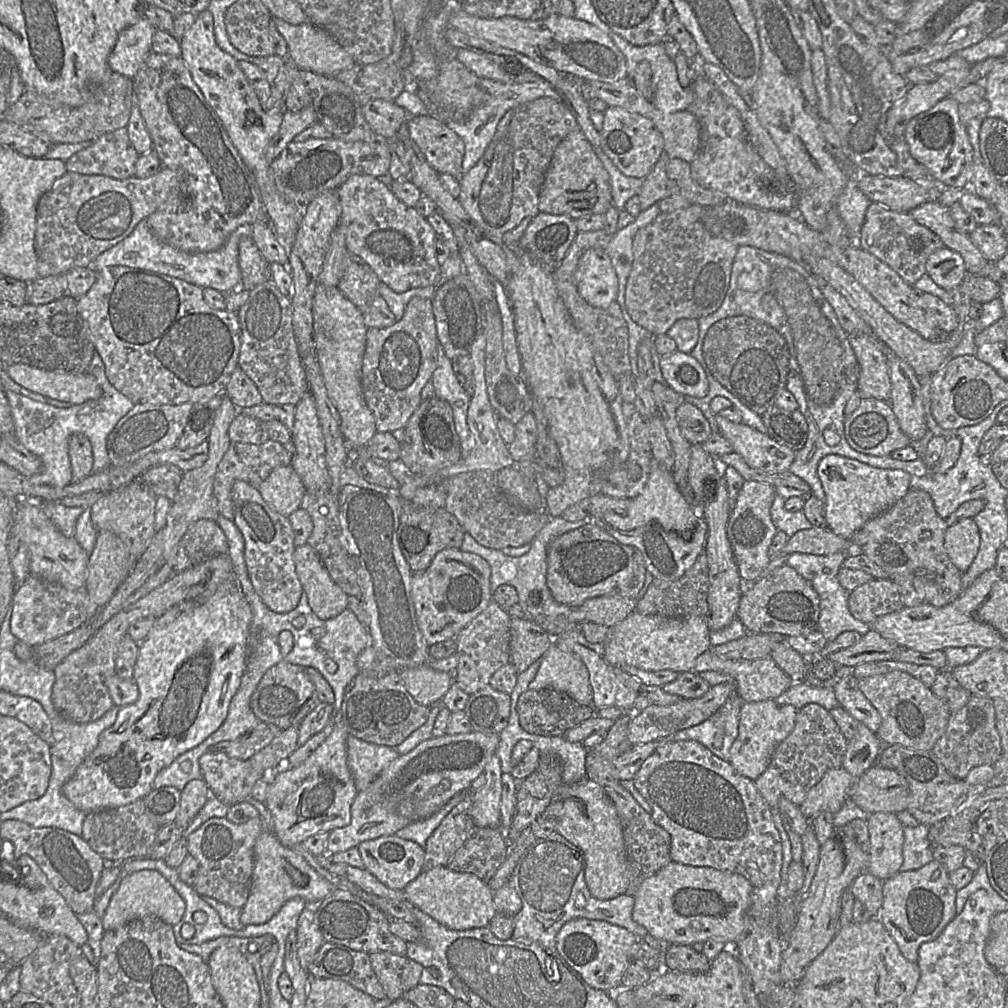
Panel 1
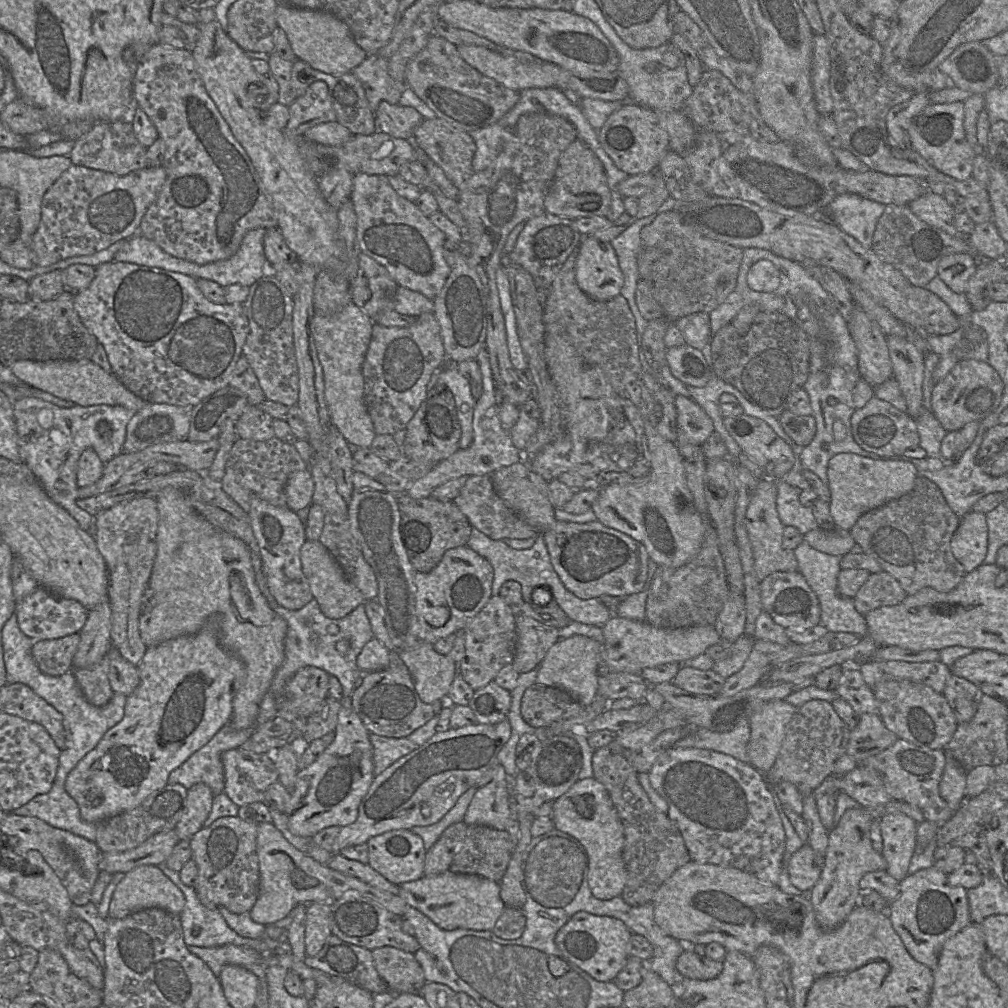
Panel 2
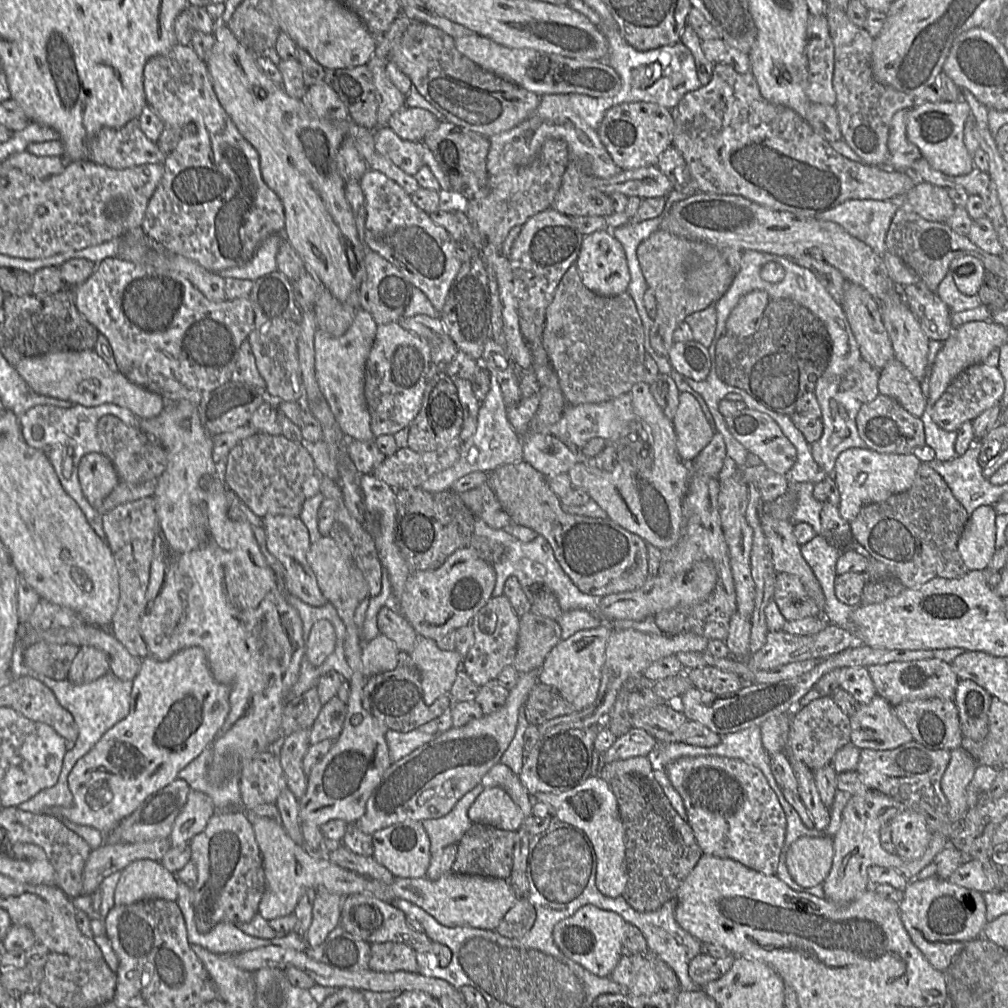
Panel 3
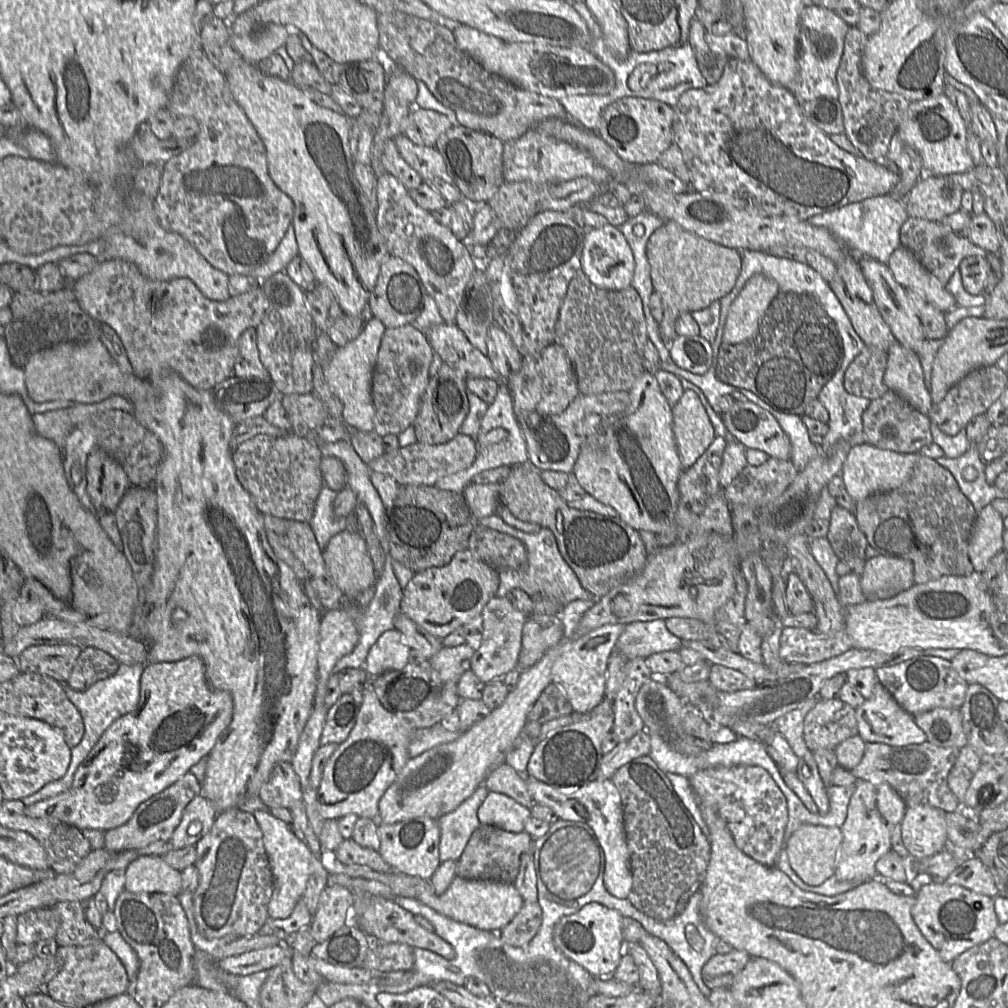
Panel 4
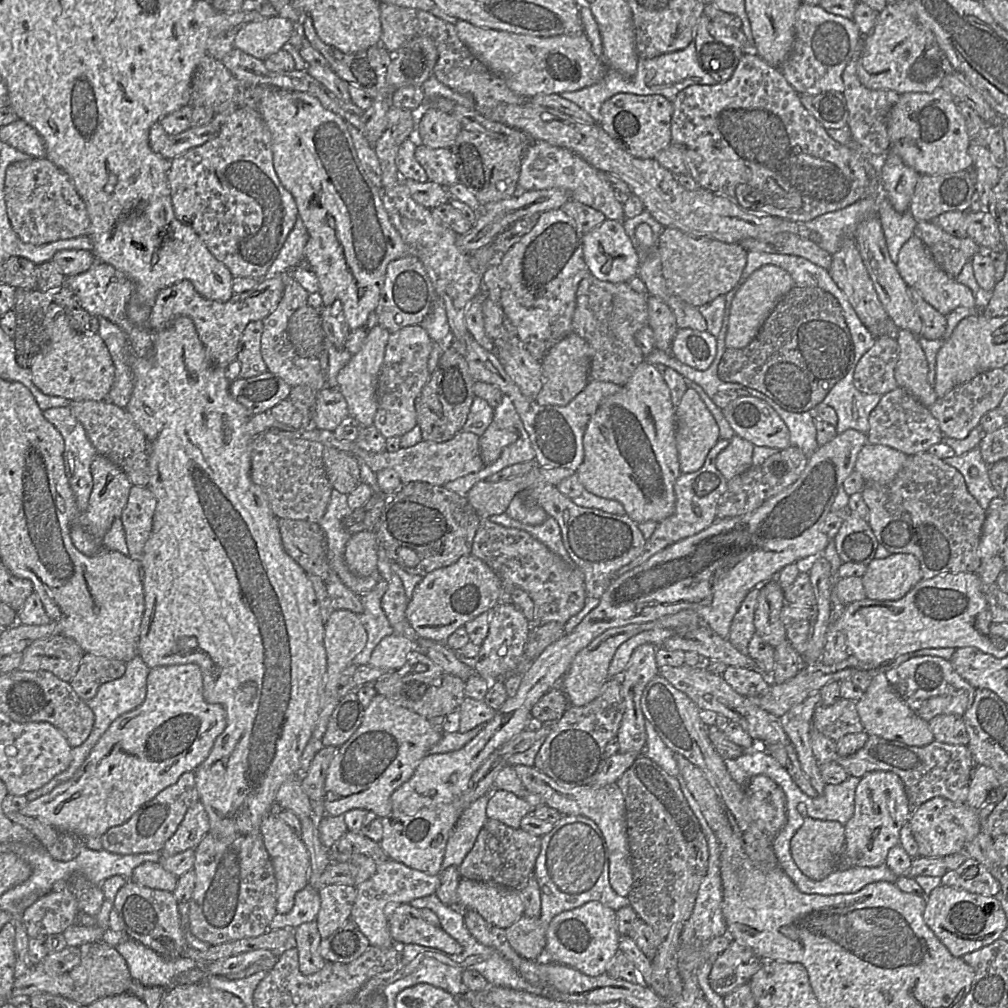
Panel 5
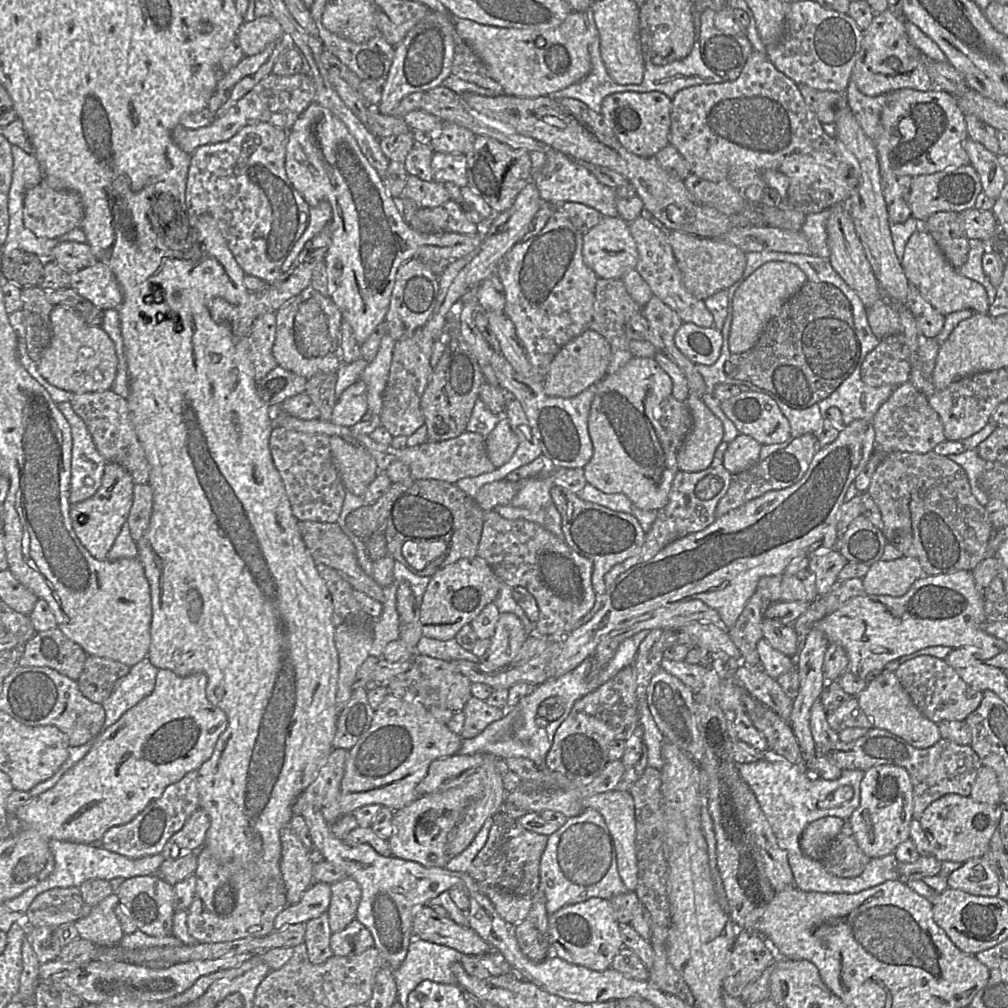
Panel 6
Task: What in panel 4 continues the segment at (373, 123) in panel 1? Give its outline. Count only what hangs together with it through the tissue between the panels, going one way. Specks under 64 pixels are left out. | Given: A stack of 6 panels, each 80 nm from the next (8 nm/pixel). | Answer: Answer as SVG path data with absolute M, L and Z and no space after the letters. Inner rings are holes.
M411 107L404 119L402 134L418 145L434 147L438 138L452 125L447 116L435 110Z

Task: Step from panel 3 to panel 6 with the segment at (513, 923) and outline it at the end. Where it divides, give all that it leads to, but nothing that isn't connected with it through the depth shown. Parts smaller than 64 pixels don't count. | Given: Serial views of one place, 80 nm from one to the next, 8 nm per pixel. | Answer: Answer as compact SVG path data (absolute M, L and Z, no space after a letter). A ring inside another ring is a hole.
M524 919L515 924L515 936L522 953L530 960L539 962L552 955L549 942L549 930L548 935L541 933L529 919Z

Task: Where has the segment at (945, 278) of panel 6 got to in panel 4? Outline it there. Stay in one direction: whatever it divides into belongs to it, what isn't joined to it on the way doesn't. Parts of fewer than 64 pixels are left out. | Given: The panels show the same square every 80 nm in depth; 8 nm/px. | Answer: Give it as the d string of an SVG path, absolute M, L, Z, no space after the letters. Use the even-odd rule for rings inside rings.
M906 248L893 251L886 264L894 279L904 288L921 293L926 301L947 313L956 306L954 296Z

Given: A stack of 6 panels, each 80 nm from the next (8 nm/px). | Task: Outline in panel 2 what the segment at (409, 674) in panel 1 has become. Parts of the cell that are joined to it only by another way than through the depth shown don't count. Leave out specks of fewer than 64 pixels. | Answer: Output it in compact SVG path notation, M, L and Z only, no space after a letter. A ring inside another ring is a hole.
M424 641L414 648L401 651L399 655L412 676L415 690L422 702L430 704L445 699L455 677L455 662L447 655L437 653L433 648L433 644Z

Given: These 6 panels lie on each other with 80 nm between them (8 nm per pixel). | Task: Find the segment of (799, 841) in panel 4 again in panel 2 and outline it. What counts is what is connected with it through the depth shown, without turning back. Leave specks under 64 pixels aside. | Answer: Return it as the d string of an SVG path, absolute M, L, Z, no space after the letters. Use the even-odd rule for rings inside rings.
M805 843L790 858L788 872L791 883L799 890L810 890L817 883L822 871L822 857Z

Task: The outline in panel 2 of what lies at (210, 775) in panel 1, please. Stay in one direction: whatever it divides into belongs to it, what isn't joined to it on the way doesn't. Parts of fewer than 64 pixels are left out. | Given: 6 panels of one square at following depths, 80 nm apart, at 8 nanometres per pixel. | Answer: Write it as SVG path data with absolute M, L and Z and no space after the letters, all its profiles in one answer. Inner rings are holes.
M239 748L223 752L223 793L239 807L265 802L268 787L279 778L273 757L272 753L257 754Z

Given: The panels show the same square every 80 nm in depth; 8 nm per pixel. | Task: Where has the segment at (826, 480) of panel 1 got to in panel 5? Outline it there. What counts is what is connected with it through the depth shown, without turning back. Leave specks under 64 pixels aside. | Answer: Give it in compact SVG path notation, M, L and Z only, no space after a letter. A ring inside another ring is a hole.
M865 444L860 450L854 471L858 472L865 482L889 484L904 466L908 455L879 444Z

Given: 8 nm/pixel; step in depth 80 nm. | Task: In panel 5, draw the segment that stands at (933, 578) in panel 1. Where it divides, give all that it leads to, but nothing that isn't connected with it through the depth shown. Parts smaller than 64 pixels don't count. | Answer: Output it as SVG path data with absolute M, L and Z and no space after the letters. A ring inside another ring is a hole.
M927 451L910 455L889 484L866 482L861 494L869 509L867 522L879 545L891 554L914 555L920 563L922 579L931 579L941 574L977 573L982 563L978 547L987 511L968 492L963 475L943 459Z

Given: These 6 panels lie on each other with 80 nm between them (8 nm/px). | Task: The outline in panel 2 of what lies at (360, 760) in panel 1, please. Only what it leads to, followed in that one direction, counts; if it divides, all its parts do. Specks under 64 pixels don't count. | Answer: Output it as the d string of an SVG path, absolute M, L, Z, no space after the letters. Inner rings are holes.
M370 734L373 747L374 775L381 774L387 767L399 758L409 754L419 746L408 737L392 738Z

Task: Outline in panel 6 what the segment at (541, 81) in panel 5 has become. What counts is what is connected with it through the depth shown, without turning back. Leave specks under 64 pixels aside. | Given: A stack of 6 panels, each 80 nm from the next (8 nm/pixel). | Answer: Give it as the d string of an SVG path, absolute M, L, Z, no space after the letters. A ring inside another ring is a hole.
M572 11L560 26L548 30L501 28L479 24L466 18L454 18L454 25L459 37L471 46L488 69L490 76L503 87L507 95L524 98L553 95L579 82L591 70L590 33L585 12Z

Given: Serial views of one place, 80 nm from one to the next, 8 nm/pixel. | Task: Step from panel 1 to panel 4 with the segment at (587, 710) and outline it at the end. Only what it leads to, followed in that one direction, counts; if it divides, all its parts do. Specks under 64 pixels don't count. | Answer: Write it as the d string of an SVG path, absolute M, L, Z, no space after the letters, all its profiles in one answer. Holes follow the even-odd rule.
M550 683L528 712L527 720L535 721L542 725L572 712L573 709L562 689L554 683Z

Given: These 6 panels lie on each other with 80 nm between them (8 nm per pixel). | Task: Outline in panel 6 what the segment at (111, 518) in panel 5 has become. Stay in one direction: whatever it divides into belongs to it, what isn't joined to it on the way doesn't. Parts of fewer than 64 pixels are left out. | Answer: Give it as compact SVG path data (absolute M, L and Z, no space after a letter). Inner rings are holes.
M106 463L101 485L93 496L75 504L71 504L70 518L74 532L87 549L98 560L105 560L122 526L127 521L132 502L132 477L122 466Z

